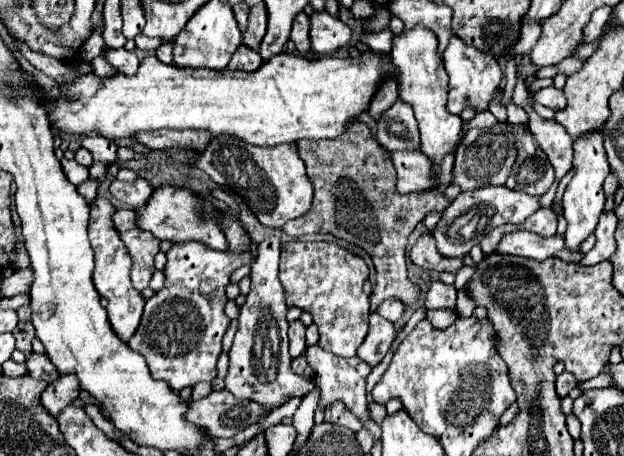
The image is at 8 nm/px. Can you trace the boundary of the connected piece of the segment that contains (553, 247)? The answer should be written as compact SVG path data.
M514 231L504 235L500 245L496 247L494 253L498 255L518 255L518 257L528 257L534 261L544 261L552 257L556 251L562 251L564 247L564 237L554 235L552 239L544 239L536 233L530 231Z

